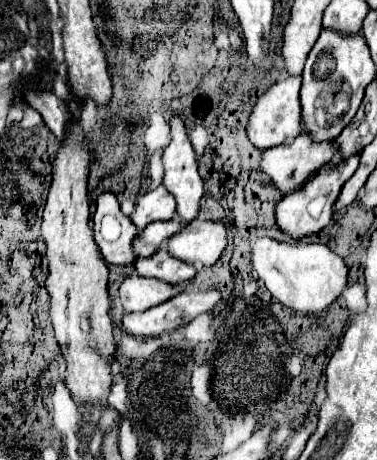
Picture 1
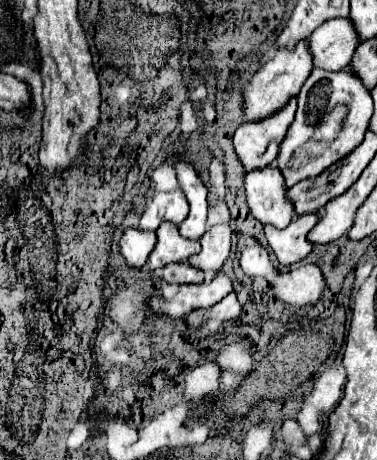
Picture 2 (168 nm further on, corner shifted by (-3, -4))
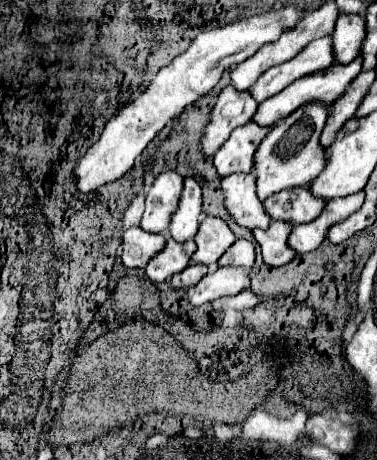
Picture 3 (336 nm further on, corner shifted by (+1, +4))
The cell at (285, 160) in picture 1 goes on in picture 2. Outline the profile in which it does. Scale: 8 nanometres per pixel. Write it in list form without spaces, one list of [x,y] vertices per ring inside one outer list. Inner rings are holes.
[[[274,166],[248,172],[244,176],[244,192],[248,210],[258,222],[284,228],[292,220],[294,208],[286,200],[284,178]]]

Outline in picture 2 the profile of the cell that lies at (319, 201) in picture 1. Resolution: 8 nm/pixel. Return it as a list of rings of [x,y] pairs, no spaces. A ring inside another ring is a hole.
[[[308,214],[292,220],[286,228],[278,230],[272,226],[264,226],[268,246],[276,254],[278,262],[282,266],[290,266],[294,262],[300,262],[312,252],[312,244],[306,240],[306,234],[316,226],[318,216]]]

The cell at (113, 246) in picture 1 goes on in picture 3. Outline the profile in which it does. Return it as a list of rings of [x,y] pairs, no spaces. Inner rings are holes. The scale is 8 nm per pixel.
[[[132,226],[122,234],[122,262],[126,268],[144,268],[148,260],[164,248],[164,234],[144,232],[140,226]]]

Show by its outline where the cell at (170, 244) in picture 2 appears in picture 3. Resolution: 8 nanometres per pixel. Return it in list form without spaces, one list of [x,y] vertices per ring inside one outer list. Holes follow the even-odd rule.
[[[168,238],[164,248],[148,262],[146,266],[146,276],[152,282],[164,282],[170,280],[172,274],[184,270],[190,262],[190,256],[196,252],[196,242],[176,242],[174,238]]]

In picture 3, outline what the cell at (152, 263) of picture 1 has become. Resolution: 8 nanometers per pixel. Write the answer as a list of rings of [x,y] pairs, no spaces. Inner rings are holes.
[[[188,264],[182,272],[178,272],[178,274],[174,274],[170,278],[170,284],[172,284],[172,288],[190,288],[190,286],[196,286],[206,272],[208,272],[208,268],[202,266],[202,264]]]

